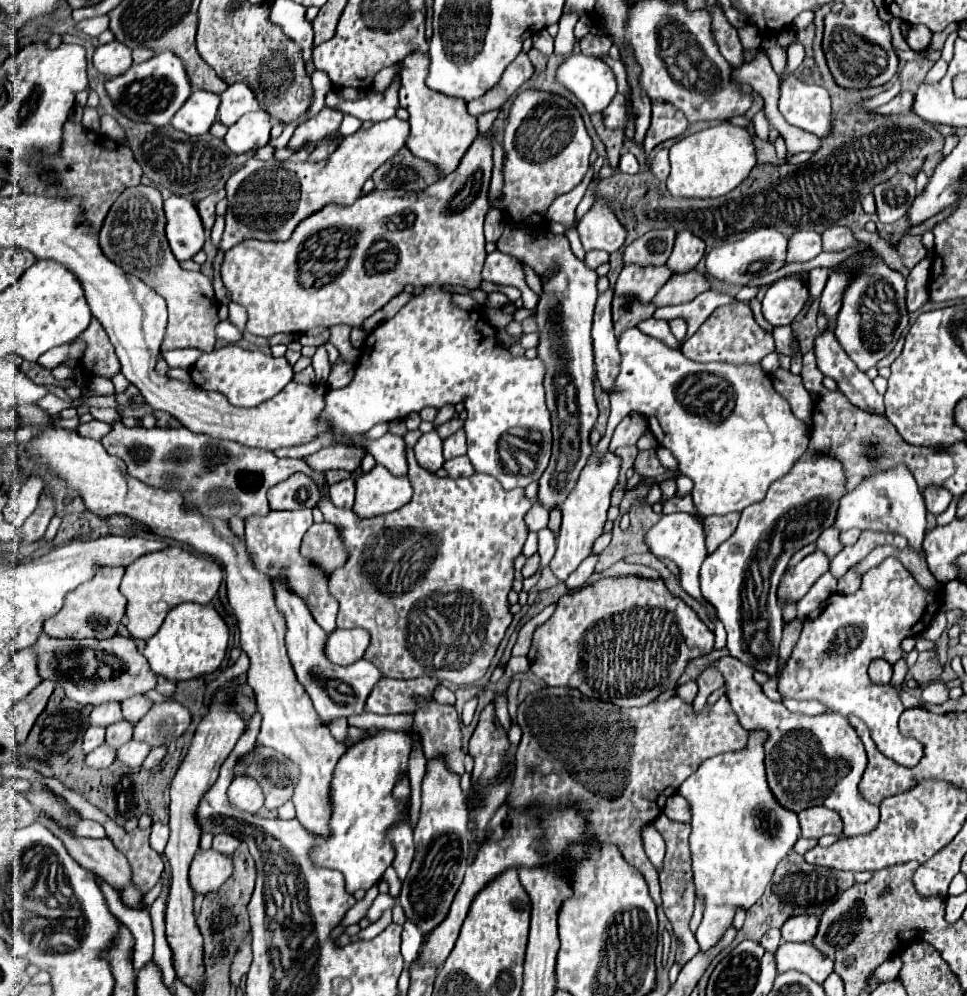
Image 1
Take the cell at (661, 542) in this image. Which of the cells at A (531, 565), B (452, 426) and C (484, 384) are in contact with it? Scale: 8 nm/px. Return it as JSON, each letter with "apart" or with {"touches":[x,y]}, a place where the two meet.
{"A":"apart","B":"apart","C":"apart"}

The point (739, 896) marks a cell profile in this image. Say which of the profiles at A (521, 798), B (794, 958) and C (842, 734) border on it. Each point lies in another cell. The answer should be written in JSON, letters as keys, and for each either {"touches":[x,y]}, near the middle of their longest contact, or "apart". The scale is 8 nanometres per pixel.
{"A":{"touches":[714,756]},"B":"apart","C":{"touches":[765,773]}}

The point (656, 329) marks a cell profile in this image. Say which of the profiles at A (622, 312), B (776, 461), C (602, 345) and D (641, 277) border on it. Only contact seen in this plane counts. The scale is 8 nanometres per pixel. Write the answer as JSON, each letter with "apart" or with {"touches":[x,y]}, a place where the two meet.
{"A":{"touches":[644,320]},"B":{"touches":[656,338]},"C":"apart","D":"apart"}

